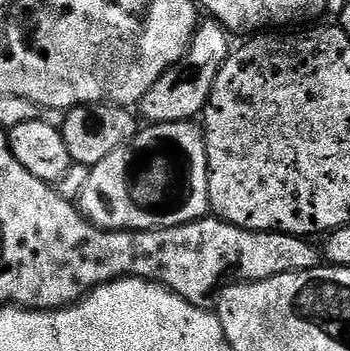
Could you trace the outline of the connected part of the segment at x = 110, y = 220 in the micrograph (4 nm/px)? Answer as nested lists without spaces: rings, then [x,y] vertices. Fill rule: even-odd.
[[[196,122],[146,126],[138,130],[137,136],[127,146],[115,149],[111,157],[103,157],[103,161],[90,167],[89,171],[87,185],[79,198],[79,210],[96,227],[105,231],[154,231],[160,227],[193,223],[210,214],[207,145],[204,130]]]

